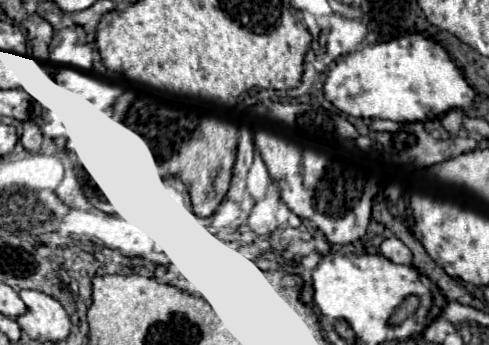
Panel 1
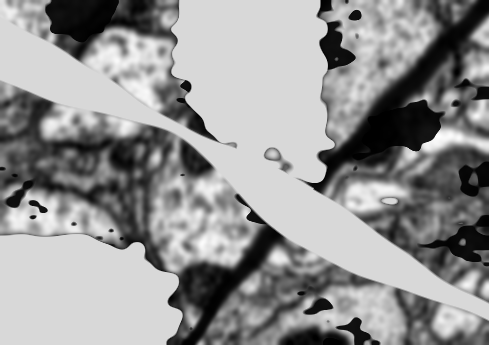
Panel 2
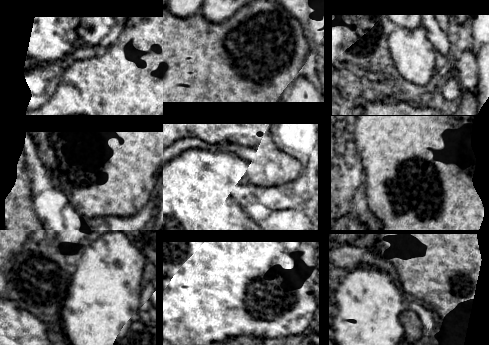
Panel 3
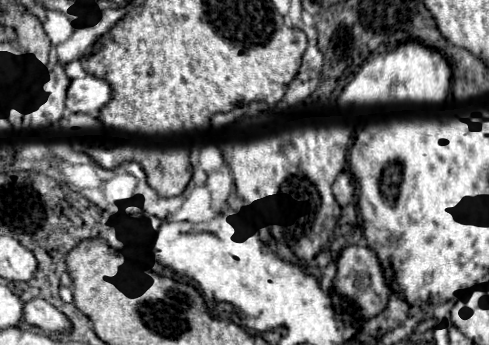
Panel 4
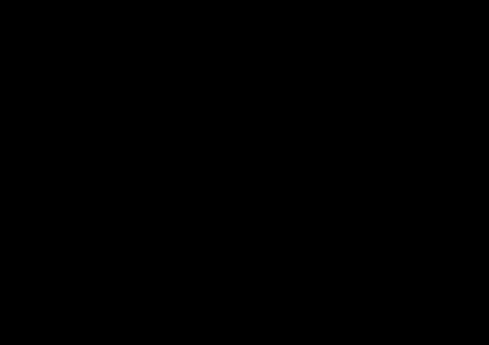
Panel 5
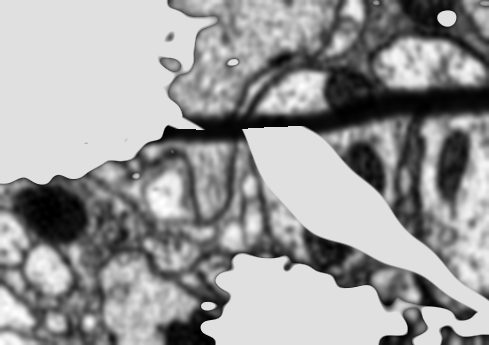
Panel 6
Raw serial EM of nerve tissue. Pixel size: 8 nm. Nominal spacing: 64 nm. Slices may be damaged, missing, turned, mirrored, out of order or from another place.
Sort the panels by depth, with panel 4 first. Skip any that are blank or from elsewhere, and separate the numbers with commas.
4, 6, 3, 1, 2

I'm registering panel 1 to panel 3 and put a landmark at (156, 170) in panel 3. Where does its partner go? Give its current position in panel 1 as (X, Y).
(249, 90)

